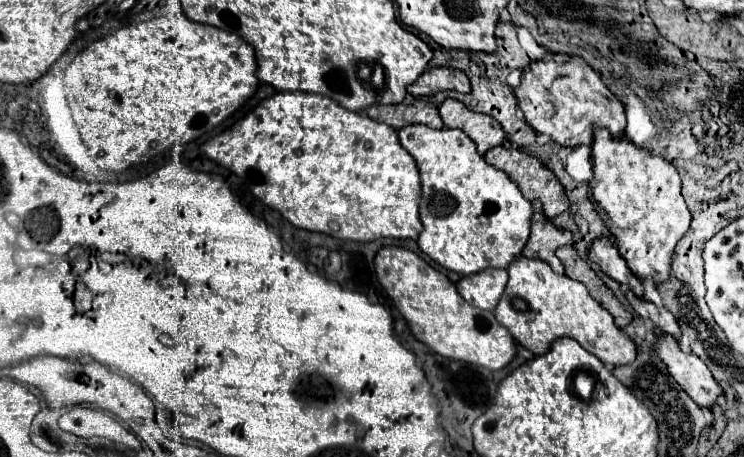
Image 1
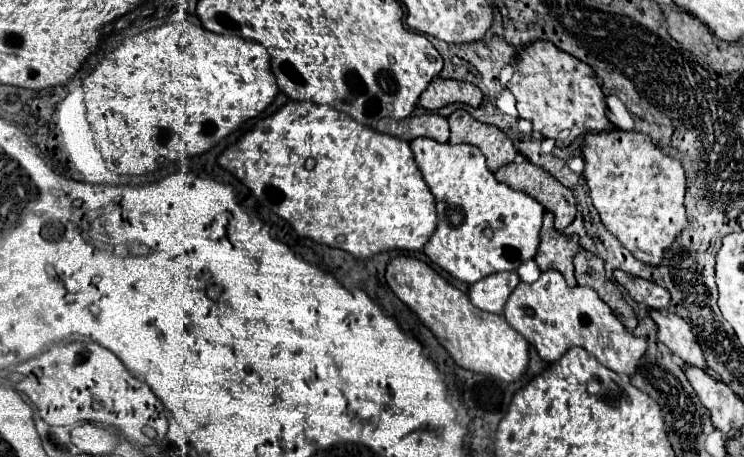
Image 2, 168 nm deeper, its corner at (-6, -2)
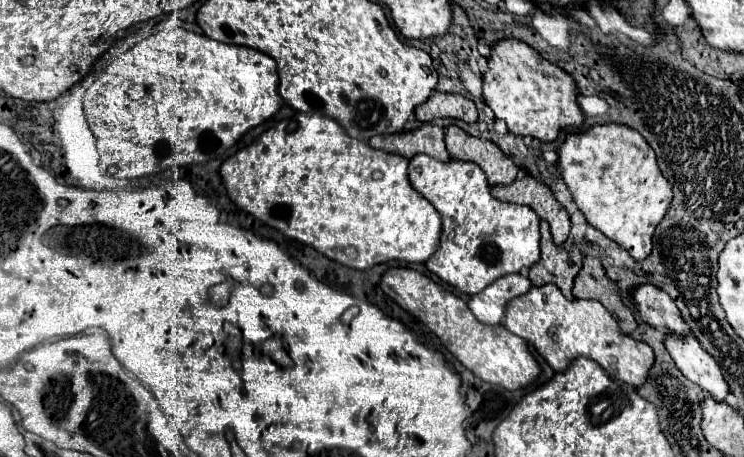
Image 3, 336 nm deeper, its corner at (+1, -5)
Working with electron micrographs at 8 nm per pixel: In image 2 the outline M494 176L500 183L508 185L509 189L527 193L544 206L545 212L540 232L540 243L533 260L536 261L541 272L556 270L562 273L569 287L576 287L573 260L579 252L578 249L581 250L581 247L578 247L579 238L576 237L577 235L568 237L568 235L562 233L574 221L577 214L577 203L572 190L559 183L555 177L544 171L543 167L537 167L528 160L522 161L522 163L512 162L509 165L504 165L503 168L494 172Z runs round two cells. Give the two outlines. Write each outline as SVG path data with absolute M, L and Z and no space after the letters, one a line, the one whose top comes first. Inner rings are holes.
M530 161L512 162L494 172L496 180L508 185L509 189L527 193L554 214L554 227L563 232L574 221L577 203L572 190L559 183L555 177Z
M544 212L543 225L540 232L540 243L534 261L541 272L556 270L562 273L569 287L576 287L574 257L578 254L577 235L564 235L554 227L554 214Z

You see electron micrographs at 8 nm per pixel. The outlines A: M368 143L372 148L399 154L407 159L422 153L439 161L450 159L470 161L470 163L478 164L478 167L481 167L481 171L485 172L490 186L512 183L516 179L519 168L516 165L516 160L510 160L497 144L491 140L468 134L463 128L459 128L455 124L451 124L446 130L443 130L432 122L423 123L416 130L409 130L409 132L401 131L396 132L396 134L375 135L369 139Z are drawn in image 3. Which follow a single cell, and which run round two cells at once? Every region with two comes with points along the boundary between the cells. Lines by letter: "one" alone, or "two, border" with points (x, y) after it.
A: two, border (445, 130), (443, 141), (450, 158)

